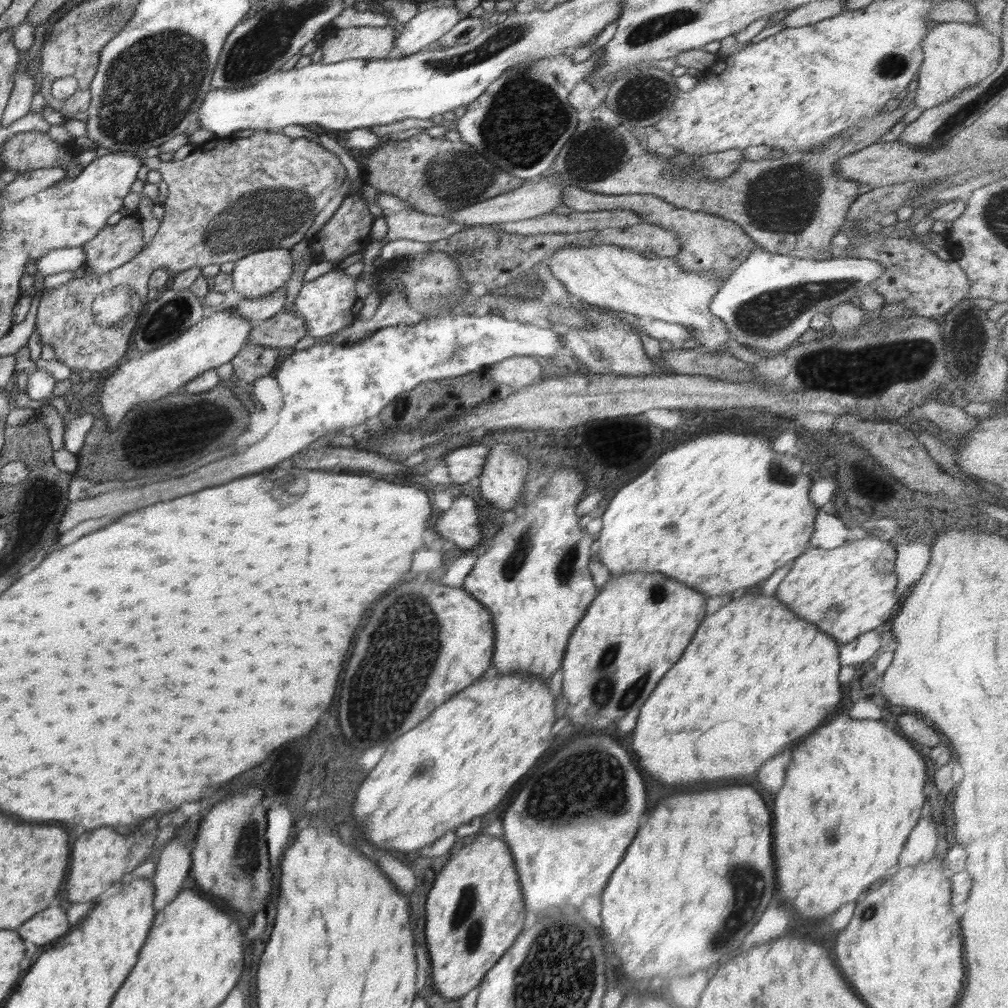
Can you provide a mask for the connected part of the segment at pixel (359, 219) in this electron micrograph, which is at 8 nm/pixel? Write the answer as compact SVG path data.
M348 194L342 202L342 207L334 211L333 215L324 226L314 228L310 238L311 262L336 262L339 263L347 256L356 254L359 250L366 249L371 243L371 227L375 217L368 209L368 203L361 194Z

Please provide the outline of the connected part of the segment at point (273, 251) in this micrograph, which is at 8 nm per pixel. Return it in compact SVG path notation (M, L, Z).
M274 247L250 253L235 262L233 289L244 299L272 294L286 284L293 266L290 249Z

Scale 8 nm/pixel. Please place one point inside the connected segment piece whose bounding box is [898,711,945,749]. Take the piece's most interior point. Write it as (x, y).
(914, 726)

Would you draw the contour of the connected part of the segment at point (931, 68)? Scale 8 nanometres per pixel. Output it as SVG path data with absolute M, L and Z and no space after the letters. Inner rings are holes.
M942 23L928 31L921 45L925 55L918 72L918 89L911 98L914 102L912 108L922 108L923 111L934 108L948 98L960 95L968 87L984 81L998 68L1001 59L1001 39L978 24Z

